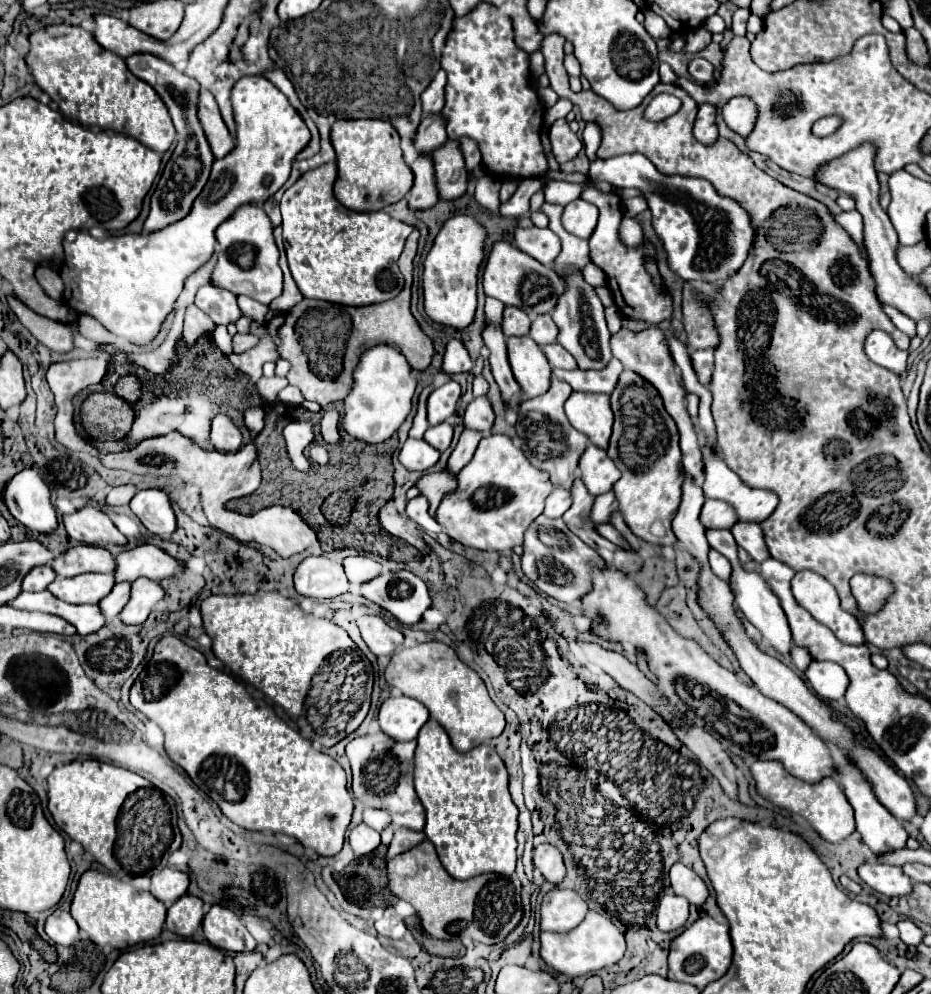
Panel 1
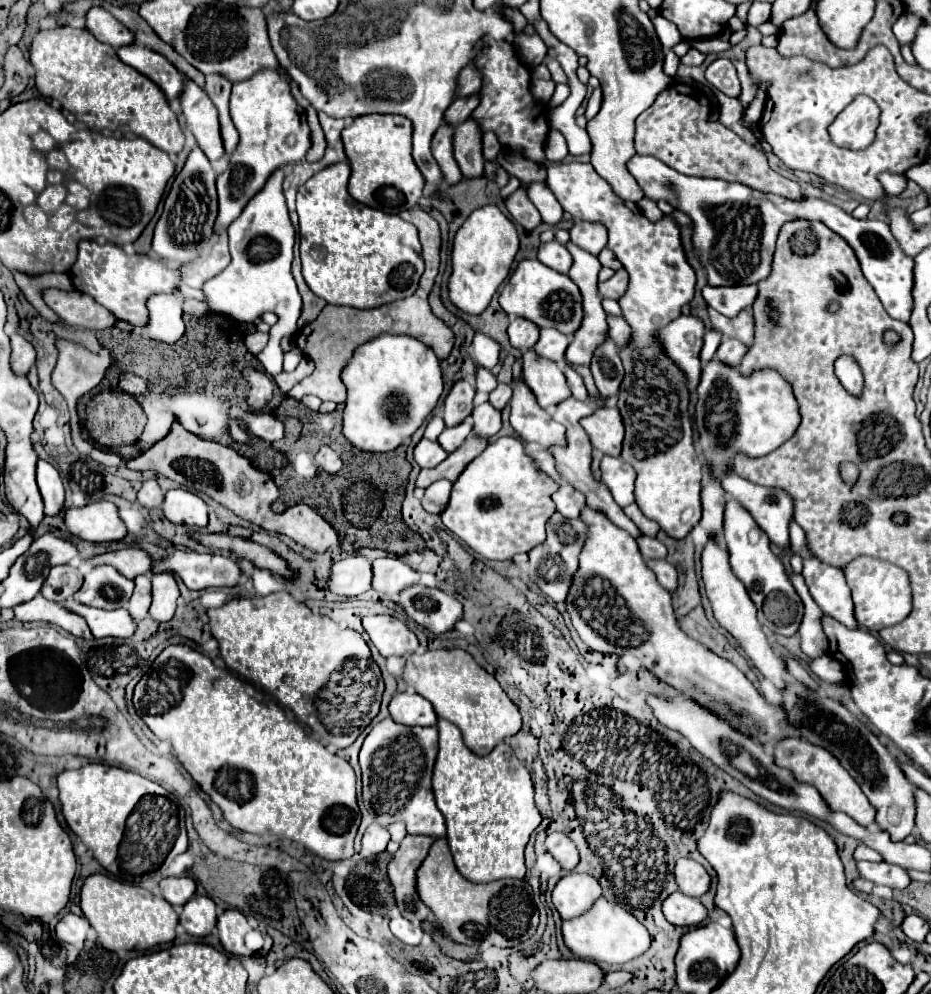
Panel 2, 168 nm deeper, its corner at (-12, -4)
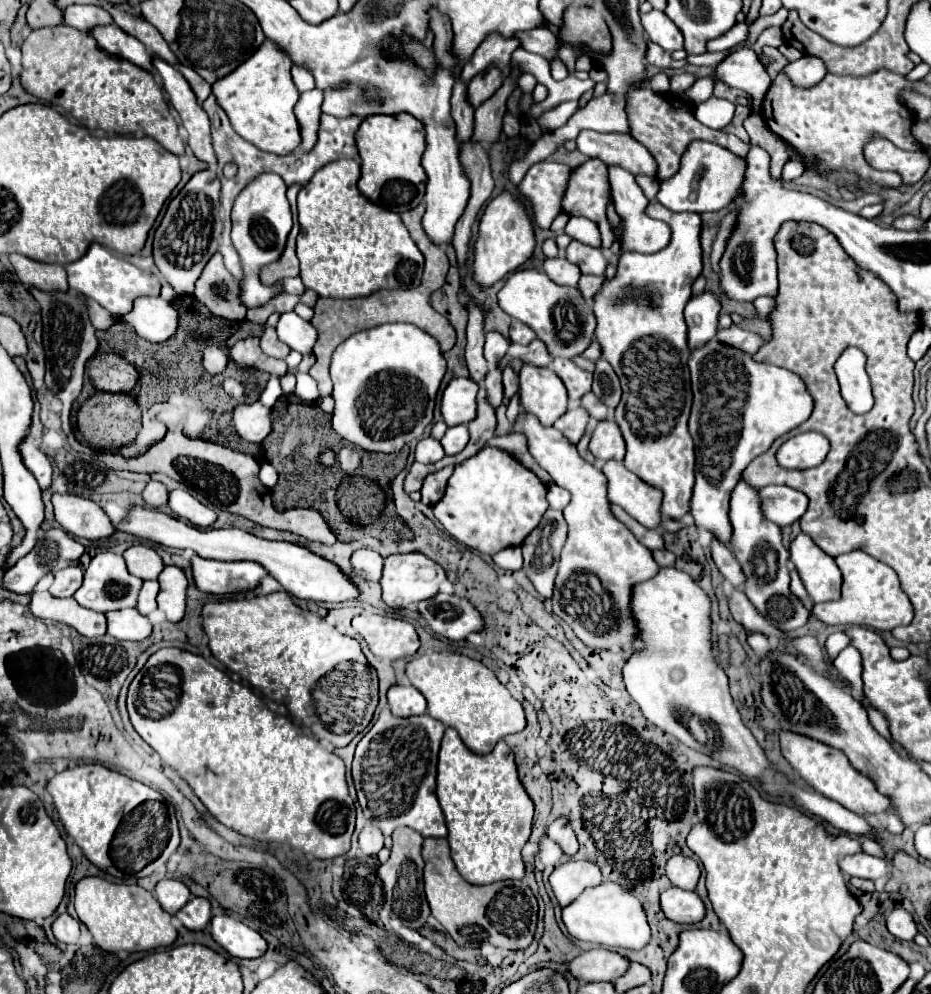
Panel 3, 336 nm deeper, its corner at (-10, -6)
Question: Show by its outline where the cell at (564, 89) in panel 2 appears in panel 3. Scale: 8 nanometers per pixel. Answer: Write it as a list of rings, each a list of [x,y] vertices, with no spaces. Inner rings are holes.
[[[558,57],[554,58],[550,62],[550,66],[551,75],[557,81],[564,80],[569,75],[566,66]]]

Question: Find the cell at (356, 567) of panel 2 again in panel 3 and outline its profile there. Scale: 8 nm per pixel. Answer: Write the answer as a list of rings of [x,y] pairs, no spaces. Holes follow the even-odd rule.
[[[361,548],[351,556],[351,566],[353,566],[353,578],[379,582],[383,570],[383,558],[375,550]]]

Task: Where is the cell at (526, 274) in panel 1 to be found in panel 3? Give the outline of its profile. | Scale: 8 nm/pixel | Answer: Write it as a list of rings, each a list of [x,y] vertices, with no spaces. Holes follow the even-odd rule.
[[[533,268],[513,272],[505,280],[505,286],[499,290],[497,300],[503,312],[527,324],[537,334],[537,338],[547,344],[547,350],[551,352],[553,358],[579,356],[593,340],[595,314],[591,312],[589,304],[583,300],[581,292],[577,288],[551,282],[545,272]]]

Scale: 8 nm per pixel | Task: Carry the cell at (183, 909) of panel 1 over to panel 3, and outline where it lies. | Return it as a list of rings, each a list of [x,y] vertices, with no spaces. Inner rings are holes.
[[[191,898],[175,916],[181,920],[181,924],[187,930],[201,932],[201,930],[205,930],[209,926],[211,904],[209,904],[207,898]]]

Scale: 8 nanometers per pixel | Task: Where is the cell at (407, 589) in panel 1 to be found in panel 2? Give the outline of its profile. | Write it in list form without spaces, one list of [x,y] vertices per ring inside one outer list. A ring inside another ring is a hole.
[[[411,586],[409,590],[403,590],[399,604],[409,618],[433,634],[445,634],[453,630],[455,622],[463,616],[463,606],[457,598],[425,586]]]

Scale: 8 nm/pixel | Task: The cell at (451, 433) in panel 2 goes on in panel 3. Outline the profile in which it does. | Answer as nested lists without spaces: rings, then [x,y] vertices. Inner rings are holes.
[[[453,426],[441,438],[441,446],[443,446],[445,454],[459,454],[467,442],[469,442],[467,426]]]

